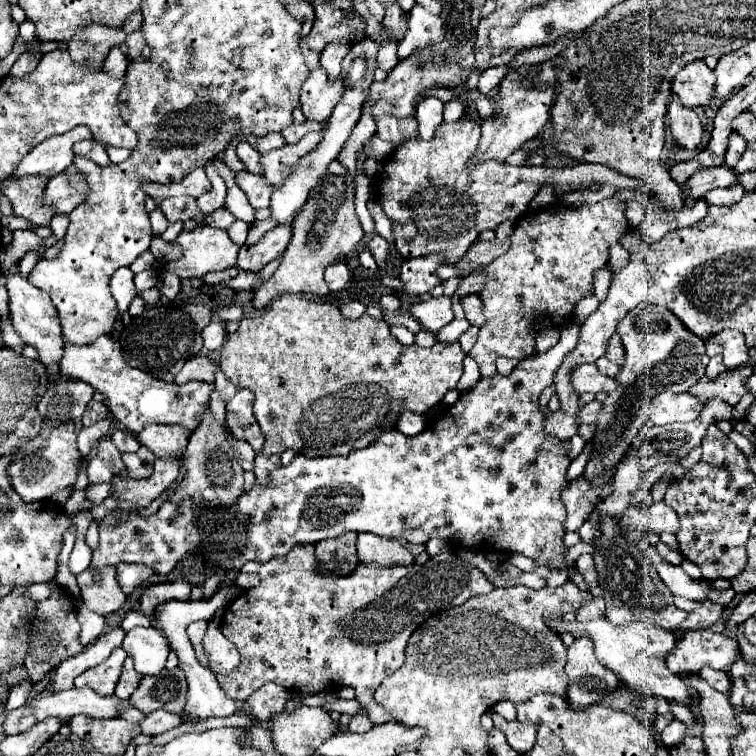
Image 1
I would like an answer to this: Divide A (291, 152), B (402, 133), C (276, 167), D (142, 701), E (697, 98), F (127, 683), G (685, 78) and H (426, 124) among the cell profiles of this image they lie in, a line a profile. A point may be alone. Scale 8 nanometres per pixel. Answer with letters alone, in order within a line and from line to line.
A C
B
D
E G
F
H

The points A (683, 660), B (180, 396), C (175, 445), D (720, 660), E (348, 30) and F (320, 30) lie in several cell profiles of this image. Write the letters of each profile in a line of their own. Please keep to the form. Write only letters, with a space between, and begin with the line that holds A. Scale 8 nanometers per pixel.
A D
B
C
E F

